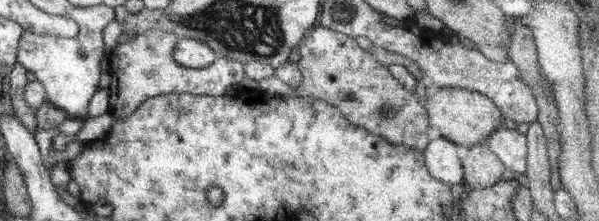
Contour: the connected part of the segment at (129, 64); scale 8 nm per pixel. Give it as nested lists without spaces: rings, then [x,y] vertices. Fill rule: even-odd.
[[[153,28],[134,38],[120,41],[107,54],[105,67],[113,80],[112,102],[109,113],[119,119],[128,116],[142,104],[143,100],[170,93],[189,92],[194,96],[222,96],[226,88],[241,84],[246,78],[244,63],[219,57],[208,68],[186,68],[174,60],[175,44],[178,42],[175,32],[164,32]]]

